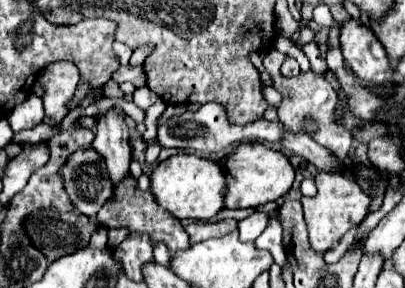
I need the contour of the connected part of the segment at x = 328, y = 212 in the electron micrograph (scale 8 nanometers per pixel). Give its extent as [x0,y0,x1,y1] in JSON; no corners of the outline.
[302,173,370,253]

